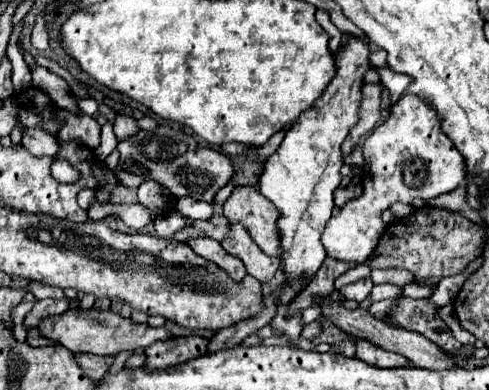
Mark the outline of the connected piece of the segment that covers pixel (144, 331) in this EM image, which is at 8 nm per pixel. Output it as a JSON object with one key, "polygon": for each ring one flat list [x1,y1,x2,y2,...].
{"polygon":[[69,309,61,315,47,317,39,323,39,329,45,337,61,343,71,353,95,353,95,355,117,355,121,351,139,351,147,349,155,341,169,341,171,333,165,327,153,329,149,325,135,325,131,319,123,319,113,311,99,311,99,309]]}

